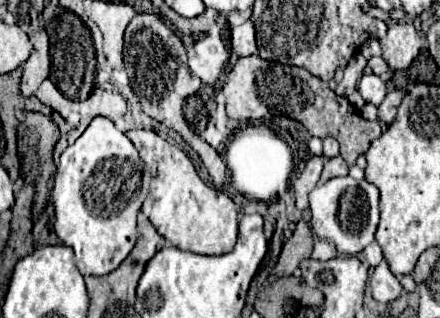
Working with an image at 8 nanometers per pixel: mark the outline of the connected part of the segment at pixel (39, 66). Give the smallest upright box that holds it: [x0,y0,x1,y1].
[21,33,51,97]

